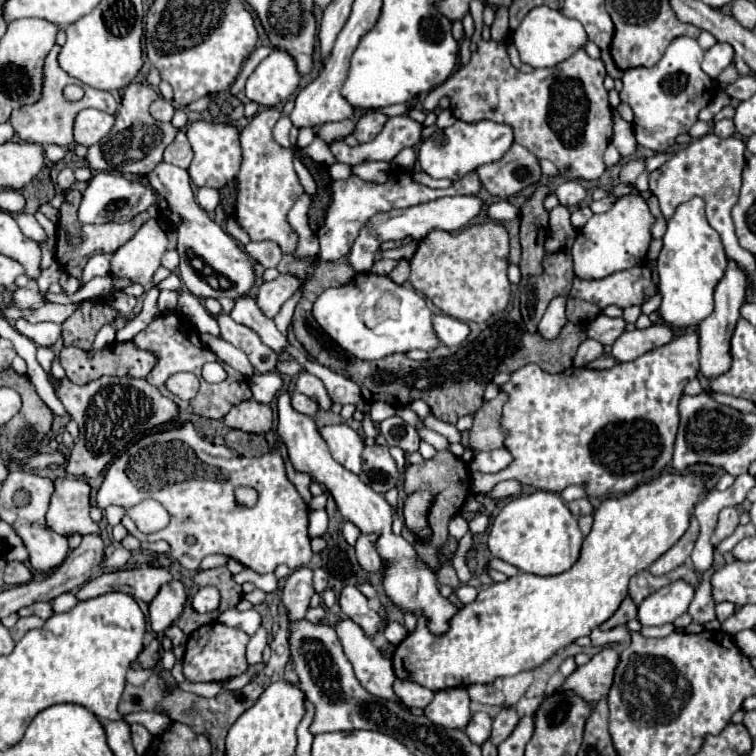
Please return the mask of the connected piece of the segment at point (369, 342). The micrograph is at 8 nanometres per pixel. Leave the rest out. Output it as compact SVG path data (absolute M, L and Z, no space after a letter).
M373 272L355 274L351 282L327 288L313 306L319 326L349 354L361 360L379 360L417 348L437 348L439 338L431 324L431 310L419 292L395 284L389 276Z

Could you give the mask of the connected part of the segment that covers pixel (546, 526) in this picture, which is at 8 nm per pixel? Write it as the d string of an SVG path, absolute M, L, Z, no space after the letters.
M545 490L511 500L497 514L489 532L489 550L495 558L513 564L521 572L537 576L553 576L569 570L579 558L581 542L583 534L577 526L577 520L561 496Z

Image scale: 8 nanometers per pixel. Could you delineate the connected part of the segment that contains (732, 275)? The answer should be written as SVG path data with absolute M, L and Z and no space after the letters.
M729 262L723 280L715 288L715 310L697 326L699 346L701 346L701 374L707 380L717 378L731 368L731 354L729 354L731 336L739 320L739 308L745 302L745 294L747 294L747 282L743 282L743 274L739 274L739 266L735 266L735 262Z

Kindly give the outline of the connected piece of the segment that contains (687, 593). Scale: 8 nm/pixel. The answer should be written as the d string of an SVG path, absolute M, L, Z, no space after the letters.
M679 580L673 582L639 604L639 622L641 626L663 626L673 622L677 616L687 612L687 606L693 600L693 586Z

